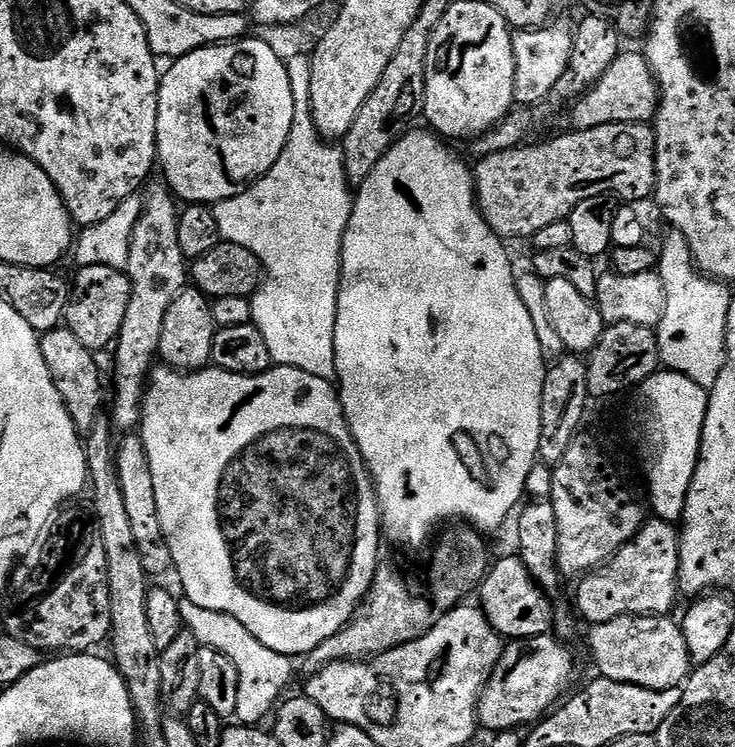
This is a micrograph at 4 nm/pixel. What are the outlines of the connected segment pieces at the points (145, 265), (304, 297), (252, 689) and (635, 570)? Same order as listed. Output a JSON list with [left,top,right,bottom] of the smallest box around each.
[[111,186,190,432],[214,90,354,380],[180,598,293,726],[576,519,680,625]]

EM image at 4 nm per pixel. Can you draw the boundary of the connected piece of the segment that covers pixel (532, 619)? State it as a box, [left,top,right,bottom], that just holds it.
[478,555,554,641]

